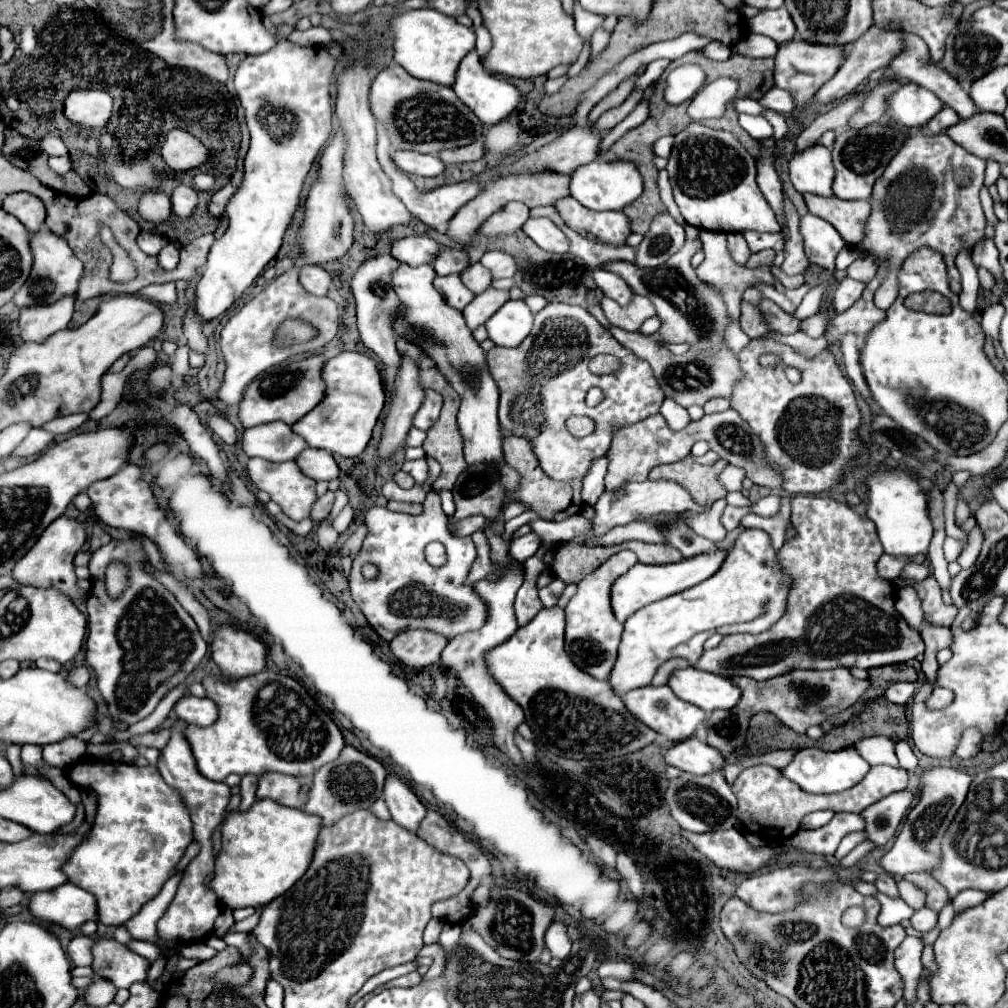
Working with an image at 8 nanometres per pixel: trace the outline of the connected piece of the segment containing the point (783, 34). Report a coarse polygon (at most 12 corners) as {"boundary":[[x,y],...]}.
{"boundary":[[787,8],[763,10],[749,20],[755,34],[777,44],[795,38]]}

